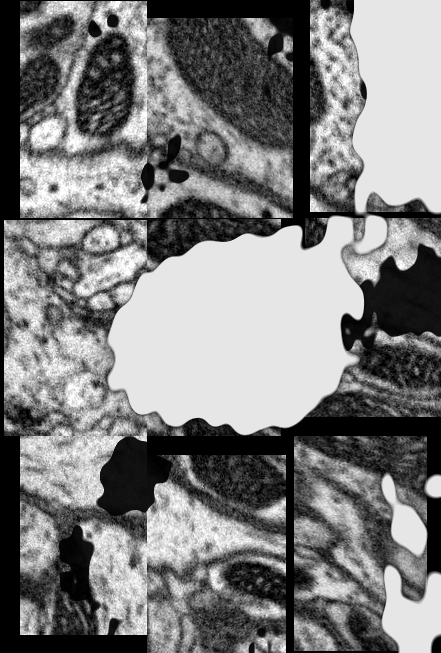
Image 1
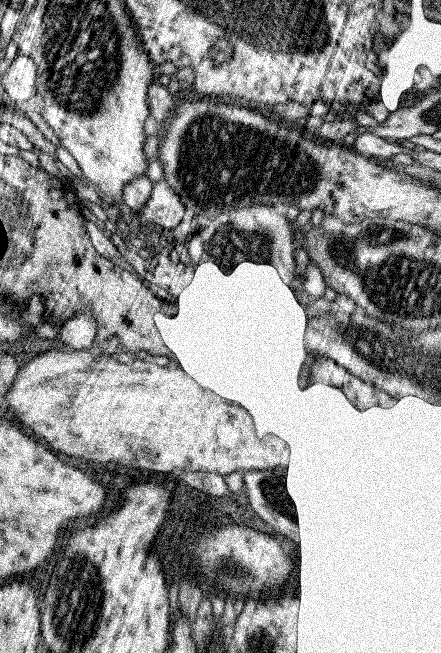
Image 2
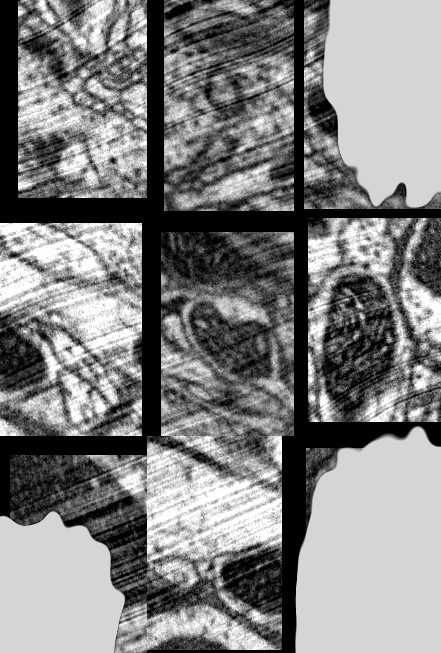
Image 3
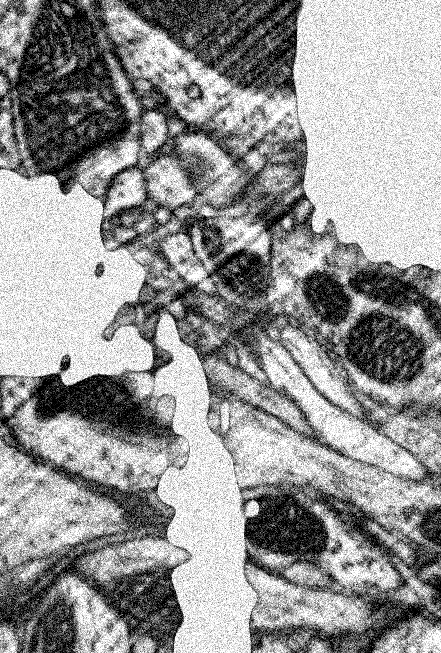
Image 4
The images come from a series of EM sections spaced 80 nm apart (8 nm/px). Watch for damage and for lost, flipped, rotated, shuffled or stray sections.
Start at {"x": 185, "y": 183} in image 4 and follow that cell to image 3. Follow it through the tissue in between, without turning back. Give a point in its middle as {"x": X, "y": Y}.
{"x": 142, "y": 32}

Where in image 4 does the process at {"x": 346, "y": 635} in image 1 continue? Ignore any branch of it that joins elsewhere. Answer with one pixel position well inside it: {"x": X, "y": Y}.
{"x": 306, "y": 575}

